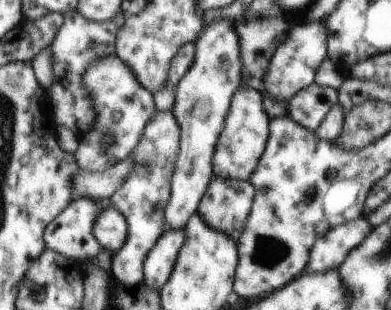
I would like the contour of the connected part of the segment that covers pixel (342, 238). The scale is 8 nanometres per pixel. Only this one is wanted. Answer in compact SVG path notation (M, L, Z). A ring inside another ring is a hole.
M365 217L334 227L324 239L316 241L306 272L324 273L330 269L338 269L348 253L356 249L372 233L372 229L374 227L368 225Z

